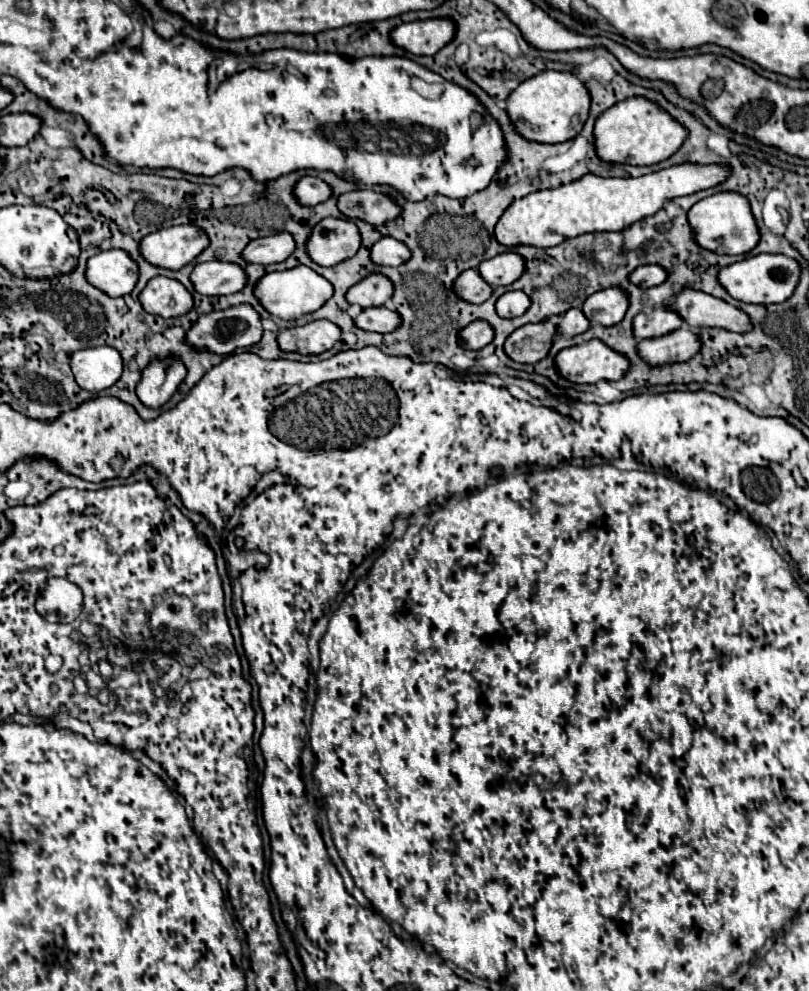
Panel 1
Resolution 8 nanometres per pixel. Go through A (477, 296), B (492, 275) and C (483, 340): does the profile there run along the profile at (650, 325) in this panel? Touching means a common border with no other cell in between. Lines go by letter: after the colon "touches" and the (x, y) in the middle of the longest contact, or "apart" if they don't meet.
A: apart
B: apart
C: apart

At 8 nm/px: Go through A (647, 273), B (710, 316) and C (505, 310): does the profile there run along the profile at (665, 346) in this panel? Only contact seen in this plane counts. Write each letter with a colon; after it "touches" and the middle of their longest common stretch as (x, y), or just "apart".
A: apart
B: touches (691, 327)
C: apart

